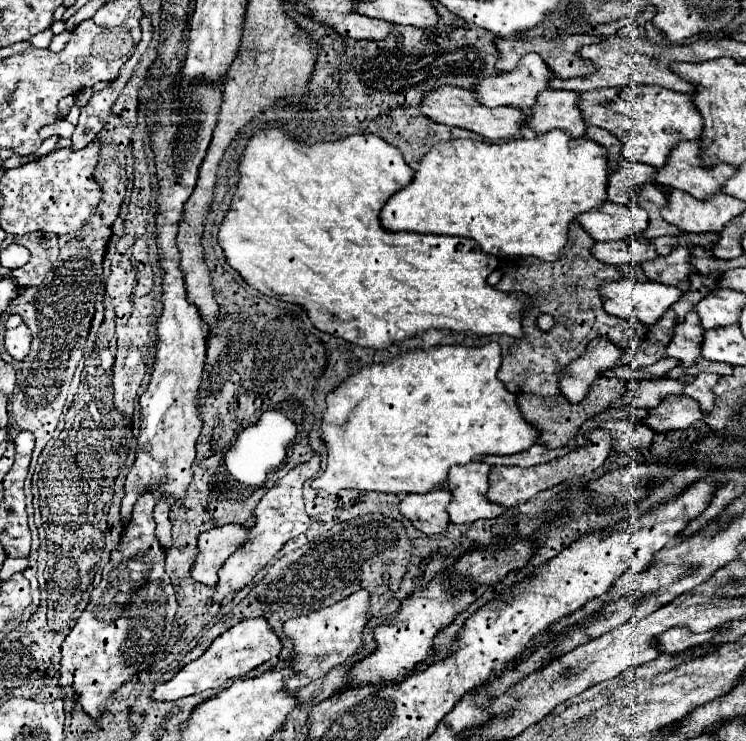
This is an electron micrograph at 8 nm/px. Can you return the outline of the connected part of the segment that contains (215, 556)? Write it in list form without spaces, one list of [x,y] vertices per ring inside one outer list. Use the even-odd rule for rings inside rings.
[[[225,524],[217,526],[199,536],[199,556],[197,564],[191,570],[191,576],[207,586],[217,584],[217,572],[225,564],[225,560],[245,544],[249,538],[249,528],[241,524]]]

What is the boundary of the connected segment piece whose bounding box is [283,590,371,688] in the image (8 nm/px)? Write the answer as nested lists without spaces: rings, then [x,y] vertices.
[[[357,590],[329,608],[321,608],[307,616],[291,618],[283,624],[287,636],[293,640],[295,646],[291,658],[293,658],[293,668],[297,670],[297,688],[317,678],[323,678],[329,670],[343,664],[347,658],[353,658],[361,648],[365,648],[363,628],[371,618],[369,608],[371,608],[369,592]]]

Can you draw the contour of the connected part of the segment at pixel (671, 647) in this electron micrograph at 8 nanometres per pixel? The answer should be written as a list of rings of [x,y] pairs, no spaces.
[[[673,626],[655,638],[655,648],[661,650],[663,654],[677,654],[677,652],[695,648],[699,644],[707,644],[719,634],[721,634],[721,628],[713,628],[703,634],[695,634],[685,626]]]

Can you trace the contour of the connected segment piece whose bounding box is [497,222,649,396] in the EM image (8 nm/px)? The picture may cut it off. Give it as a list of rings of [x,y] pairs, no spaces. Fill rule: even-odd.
[[[573,222],[571,226],[569,226],[569,242],[567,242],[567,246],[565,246],[565,258],[561,258],[561,260],[557,260],[557,262],[543,262],[543,260],[539,260],[539,258],[517,258],[517,256],[513,256],[513,258],[501,258],[499,260],[499,270],[505,274],[503,276],[503,280],[497,284],[497,288],[499,290],[503,290],[503,292],[511,292],[511,290],[515,290],[515,292],[525,292],[525,294],[529,294],[531,298],[533,298],[533,306],[525,312],[525,320],[523,320],[523,332],[525,332],[525,336],[521,338],[521,340],[511,340],[509,336],[501,336],[499,338],[499,344],[501,344],[501,358],[503,358],[503,362],[501,362],[501,368],[499,368],[499,380],[513,392],[513,394],[537,394],[537,396],[557,396],[557,394],[561,394],[561,388],[559,388],[559,378],[561,378],[561,374],[563,374],[563,370],[573,362],[573,360],[577,360],[577,358],[581,358],[583,354],[585,354],[585,350],[587,350],[587,346],[589,346],[589,342],[591,340],[595,340],[595,338],[599,338],[599,336],[605,336],[605,338],[609,338],[613,344],[617,344],[617,346],[621,346],[621,348],[639,348],[641,344],[643,344],[643,340],[647,338],[647,332],[649,332],[649,328],[645,326],[645,324],[641,324],[641,322],[637,322],[637,320],[621,320],[621,318],[617,318],[617,316],[609,316],[605,310],[603,310],[603,302],[601,302],[601,294],[599,294],[599,288],[603,286],[603,284],[607,284],[607,282],[617,282],[617,280],[625,280],[625,274],[617,268],[617,266],[609,266],[609,264],[603,264],[603,262],[599,262],[593,254],[591,254],[591,248],[593,248],[593,244],[595,244],[595,240],[583,230],[583,226],[581,224],[577,224],[577,222]],[[541,314],[549,314],[549,316],[553,316],[553,320],[555,320],[555,326],[549,330],[549,332],[543,332],[543,330],[539,330],[539,326],[537,326],[537,318],[541,316]]]

